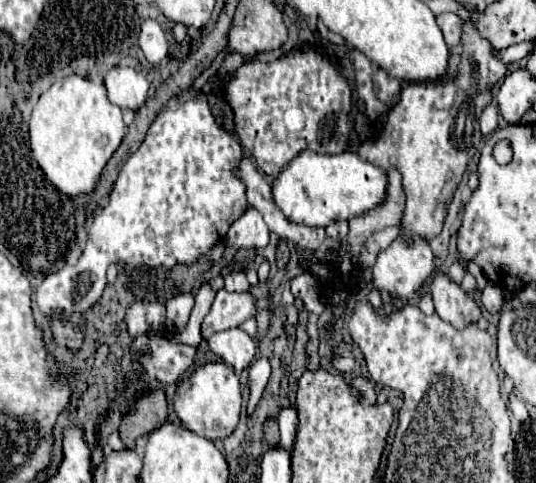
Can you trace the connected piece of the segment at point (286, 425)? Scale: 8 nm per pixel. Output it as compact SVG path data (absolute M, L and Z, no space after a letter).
M293 407L283 409L279 415L279 429L281 429L281 445L287 453L293 451L295 433L297 433L297 411Z

